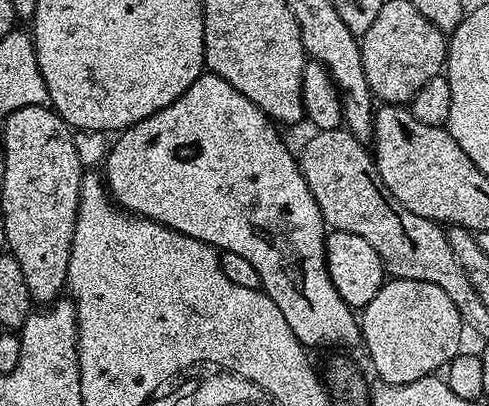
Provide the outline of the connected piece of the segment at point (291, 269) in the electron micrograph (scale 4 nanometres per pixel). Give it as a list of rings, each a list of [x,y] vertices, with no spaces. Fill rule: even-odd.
[[[202,74],[170,106],[166,106],[162,110],[158,110],[158,114],[150,114],[150,118],[124,129],[113,139],[116,141],[113,142],[112,149],[109,150],[108,157],[104,160],[102,180],[106,185],[108,195],[125,212],[134,216],[145,216],[147,220],[158,222],[170,230],[178,230],[190,238],[198,238],[198,242],[206,242],[220,252],[239,254],[242,258],[247,258],[254,266],[254,270],[258,270],[260,288],[272,299],[274,306],[278,306],[278,310],[282,310],[282,315],[285,316],[290,330],[294,330],[294,338],[298,338],[298,342],[302,342],[305,348],[309,350],[315,350],[315,348],[348,350],[344,348],[352,348],[355,344],[357,347],[362,340],[360,322],[357,313],[344,301],[342,294],[338,294],[338,290],[334,290],[334,282],[328,273],[326,250],[324,249],[326,225],[318,210],[318,202],[314,202],[314,194],[310,194],[310,186],[306,186],[306,178],[300,173],[299,159],[284,145],[283,138],[276,133],[276,128],[277,125],[268,119],[267,114],[258,106],[254,106],[254,102],[250,102],[250,98],[246,98],[246,94],[238,94],[238,90],[234,90],[234,86],[230,86],[230,82],[226,82],[215,74]]]

